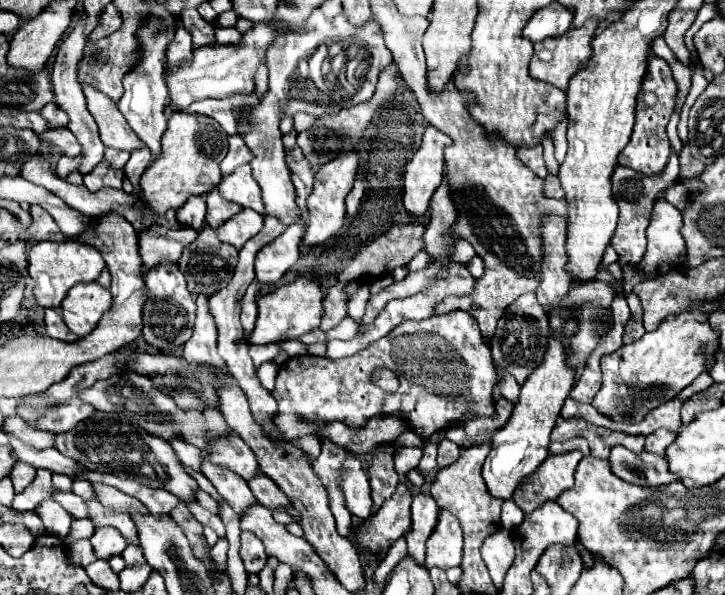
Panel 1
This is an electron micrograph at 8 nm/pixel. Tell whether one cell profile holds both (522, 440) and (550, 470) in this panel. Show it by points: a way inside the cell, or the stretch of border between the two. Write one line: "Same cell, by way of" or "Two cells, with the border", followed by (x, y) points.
Two cells, with the border (512, 500), (519, 485), (527, 477), (530, 477), (539, 468), (539, 465), (542, 465), (547, 460), (550, 454)

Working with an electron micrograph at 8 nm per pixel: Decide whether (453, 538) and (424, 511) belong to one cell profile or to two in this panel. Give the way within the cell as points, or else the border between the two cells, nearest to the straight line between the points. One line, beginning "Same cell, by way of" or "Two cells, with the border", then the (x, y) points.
Two cells, with the border (425, 566), (426, 542), (427, 539), (431, 536), (431, 533), (435, 530), (435, 525), (438, 521), (440, 509)

